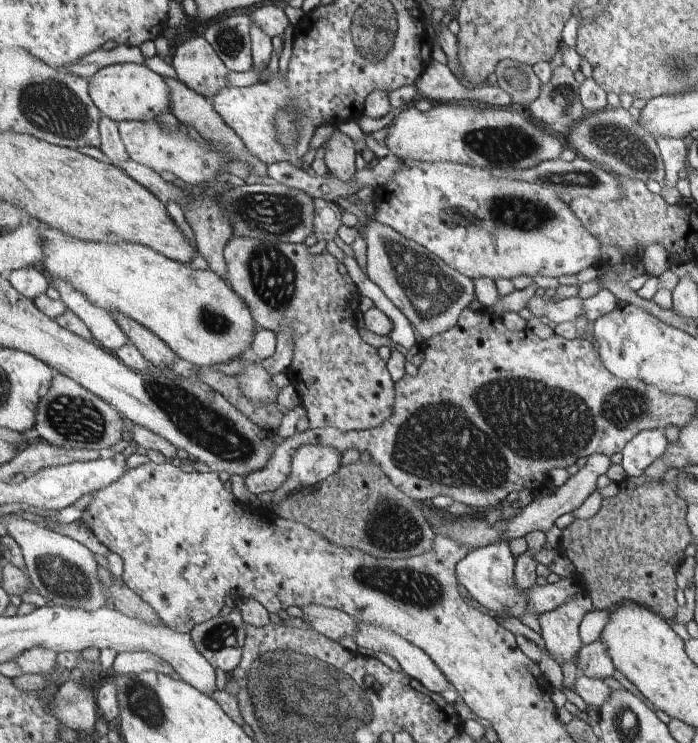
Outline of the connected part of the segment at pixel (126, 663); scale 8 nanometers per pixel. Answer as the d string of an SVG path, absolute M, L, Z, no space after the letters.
M128 651L116 655L110 673L140 674L146 670L154 670L162 674L172 674L174 668L160 656L148 651Z

